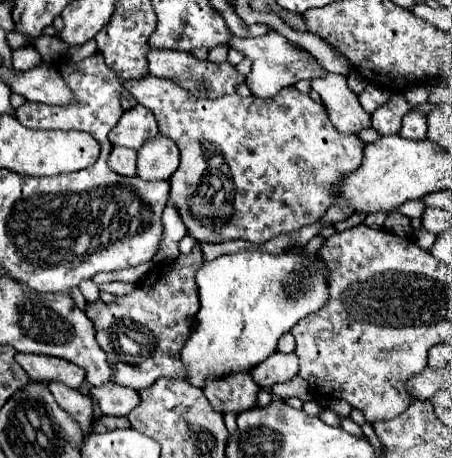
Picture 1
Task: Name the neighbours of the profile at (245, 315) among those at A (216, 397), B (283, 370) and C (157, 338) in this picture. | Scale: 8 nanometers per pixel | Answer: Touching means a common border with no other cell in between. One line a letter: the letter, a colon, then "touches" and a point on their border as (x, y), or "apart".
A: touches (223, 374)
B: touches (263, 360)
C: touches (194, 323)

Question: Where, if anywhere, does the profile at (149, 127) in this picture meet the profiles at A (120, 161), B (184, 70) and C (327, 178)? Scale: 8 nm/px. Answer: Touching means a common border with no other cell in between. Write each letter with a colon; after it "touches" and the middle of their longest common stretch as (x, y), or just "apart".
A: touches (125, 146)
B: apart
C: touches (152, 113)

